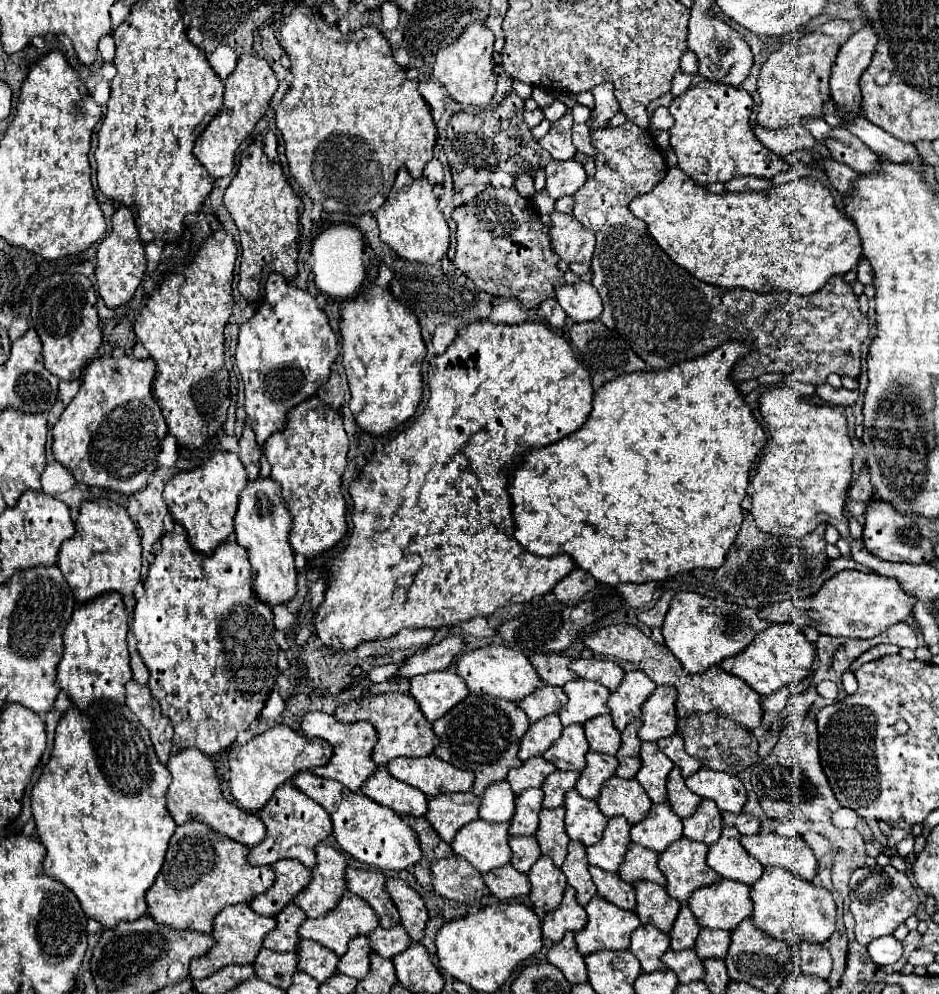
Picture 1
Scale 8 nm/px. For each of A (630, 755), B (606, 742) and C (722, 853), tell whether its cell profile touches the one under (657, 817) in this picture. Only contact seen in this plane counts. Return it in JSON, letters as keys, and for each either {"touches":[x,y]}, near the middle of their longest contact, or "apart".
{"A":"apart","B":"apart","C":"apart"}

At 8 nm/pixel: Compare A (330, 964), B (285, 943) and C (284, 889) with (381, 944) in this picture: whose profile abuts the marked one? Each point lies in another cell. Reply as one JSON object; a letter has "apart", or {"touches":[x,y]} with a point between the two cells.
{"A":"apart","B":"apart","C":"apart"}

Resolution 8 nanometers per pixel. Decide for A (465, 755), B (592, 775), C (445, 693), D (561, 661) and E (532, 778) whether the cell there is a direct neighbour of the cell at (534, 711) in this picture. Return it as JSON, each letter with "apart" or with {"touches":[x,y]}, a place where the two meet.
{"A":{"touches":[524,712]},"B":"apart","C":"apart","D":{"touches":[551,685]},"E":"apart"}

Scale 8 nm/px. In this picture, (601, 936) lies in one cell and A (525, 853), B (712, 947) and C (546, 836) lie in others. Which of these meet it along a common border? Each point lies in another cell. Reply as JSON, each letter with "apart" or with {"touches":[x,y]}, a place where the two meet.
{"A":"apart","B":"apart","C":"apart"}

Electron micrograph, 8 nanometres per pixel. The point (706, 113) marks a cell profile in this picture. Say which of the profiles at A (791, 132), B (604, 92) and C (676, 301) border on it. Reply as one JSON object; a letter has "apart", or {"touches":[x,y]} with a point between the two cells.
{"A":{"touches":[763,143]},"B":"apart","C":{"touches":[669,138]}}

